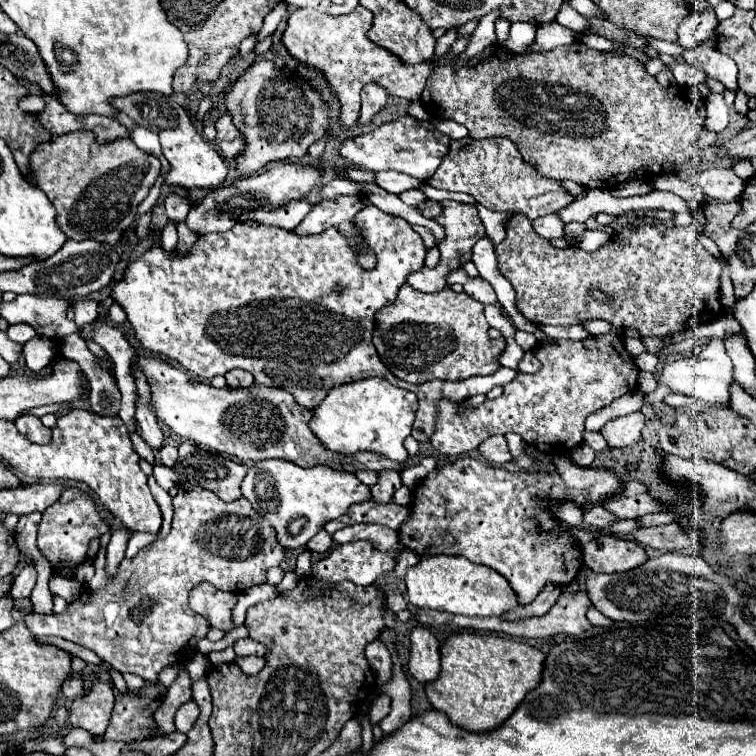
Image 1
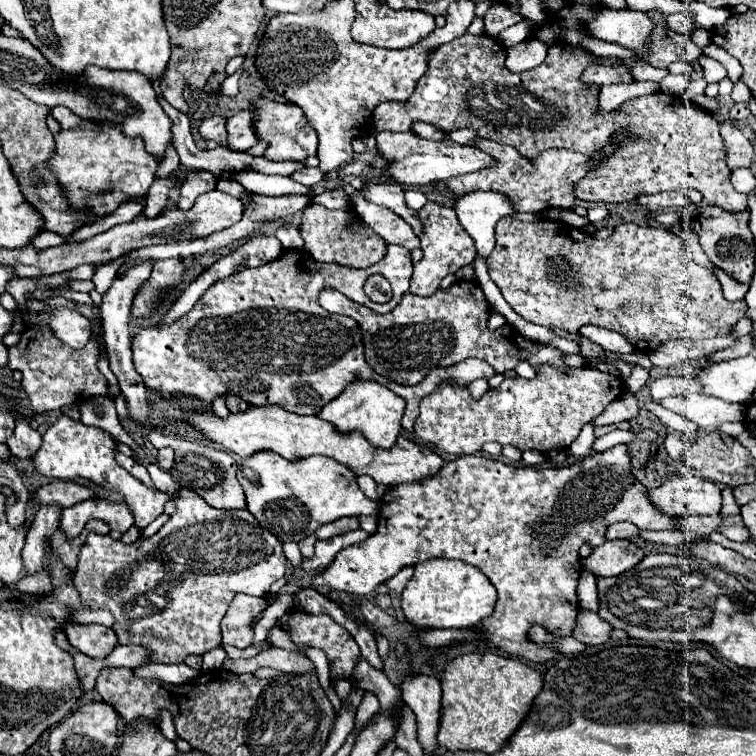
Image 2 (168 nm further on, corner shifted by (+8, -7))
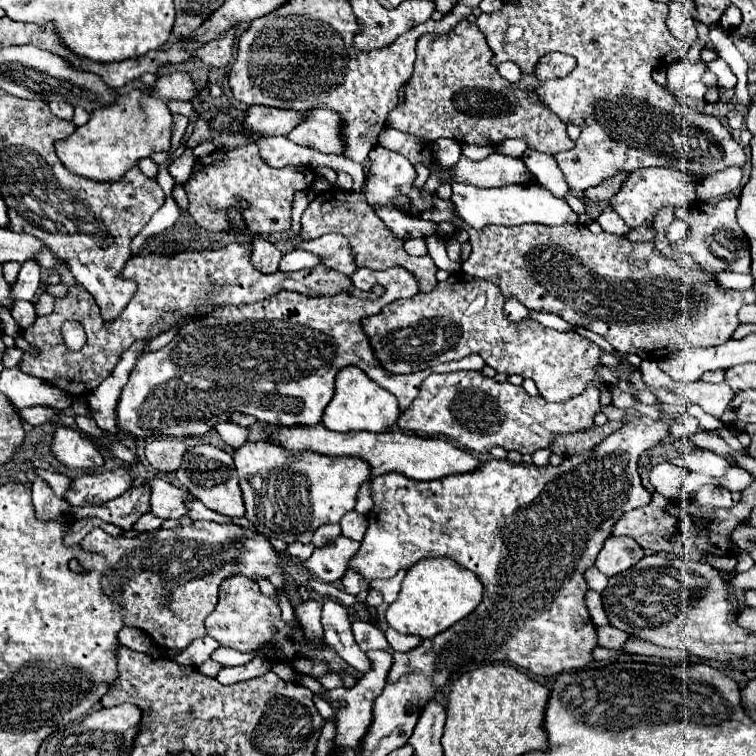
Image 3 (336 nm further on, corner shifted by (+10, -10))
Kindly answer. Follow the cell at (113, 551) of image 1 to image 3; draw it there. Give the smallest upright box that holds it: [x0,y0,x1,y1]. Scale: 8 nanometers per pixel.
[134,512,162,532]

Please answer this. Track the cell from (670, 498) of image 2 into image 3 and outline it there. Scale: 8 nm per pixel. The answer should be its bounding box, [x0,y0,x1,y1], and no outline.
[690,484,740,508]

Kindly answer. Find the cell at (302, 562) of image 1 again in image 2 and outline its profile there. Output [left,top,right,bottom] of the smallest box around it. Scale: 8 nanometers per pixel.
[284,541,302,567]

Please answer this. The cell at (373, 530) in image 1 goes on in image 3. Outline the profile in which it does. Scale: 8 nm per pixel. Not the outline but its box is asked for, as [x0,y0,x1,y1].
[80,520,360,652]

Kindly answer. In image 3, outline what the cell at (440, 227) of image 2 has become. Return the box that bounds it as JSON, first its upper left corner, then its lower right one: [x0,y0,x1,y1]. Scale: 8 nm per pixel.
[300,188,438,292]

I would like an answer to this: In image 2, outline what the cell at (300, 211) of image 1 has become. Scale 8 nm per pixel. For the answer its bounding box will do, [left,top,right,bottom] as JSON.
[276,225,304,251]

